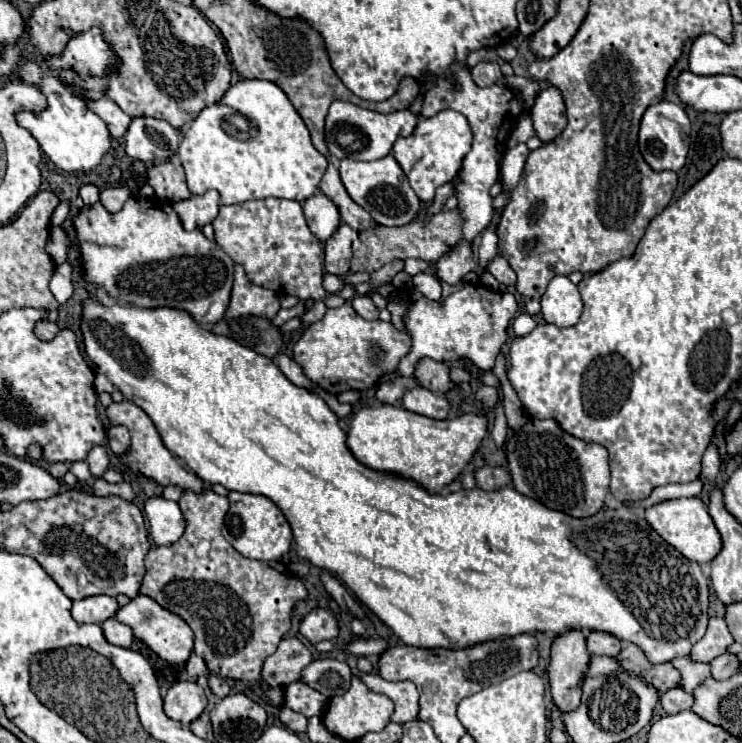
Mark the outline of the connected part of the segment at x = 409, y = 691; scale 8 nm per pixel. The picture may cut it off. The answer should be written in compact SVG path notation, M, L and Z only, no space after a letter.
M375 672L361 674L361 680L373 692L385 694L393 700L393 704L395 704L393 722L403 724L403 722L419 720L419 692L417 692L413 682L409 682L409 680L405 680L405 682L387 682Z

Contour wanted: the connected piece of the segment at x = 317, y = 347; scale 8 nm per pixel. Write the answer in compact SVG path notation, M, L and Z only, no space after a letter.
M347 302L339 308L329 308L319 322L307 326L293 348L293 358L315 384L331 394L339 394L375 386L385 372L397 368L407 348L411 348L409 334L395 330L391 322L363 320Z

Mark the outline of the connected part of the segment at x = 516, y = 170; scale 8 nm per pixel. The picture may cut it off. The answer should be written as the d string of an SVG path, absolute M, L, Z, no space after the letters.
M519 142L517 146L513 146L513 148L509 148L505 152L505 156L501 160L501 184L503 184L503 190L501 190L501 194L497 198L493 198L495 214L501 212L505 208L505 204L509 202L509 194L511 194L511 190L517 186L517 182L521 178L527 154L529 154L529 148L523 142Z

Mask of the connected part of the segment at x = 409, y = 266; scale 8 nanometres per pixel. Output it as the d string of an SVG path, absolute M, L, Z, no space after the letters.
M407 258L405 260L405 266L403 266L403 270L409 274L409 276L415 276L415 274L419 274L419 272L423 272L425 268L429 266L429 262L425 262L425 260L417 260L417 258Z

